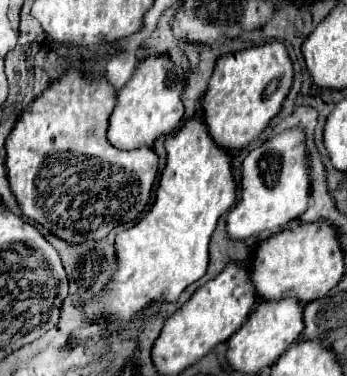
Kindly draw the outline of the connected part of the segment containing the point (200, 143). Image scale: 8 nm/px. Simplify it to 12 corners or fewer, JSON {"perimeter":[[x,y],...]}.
{"perimeter":[[200,114],[166,136],[158,198],[116,236],[92,324],[176,302],[236,202]]}

